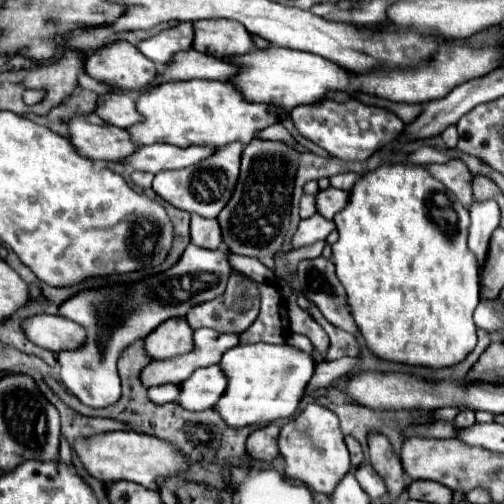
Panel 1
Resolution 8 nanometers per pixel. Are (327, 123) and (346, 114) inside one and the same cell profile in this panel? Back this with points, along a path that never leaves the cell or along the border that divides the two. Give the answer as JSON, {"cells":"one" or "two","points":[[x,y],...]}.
{"cells":"one","points":[[337,119]]}

